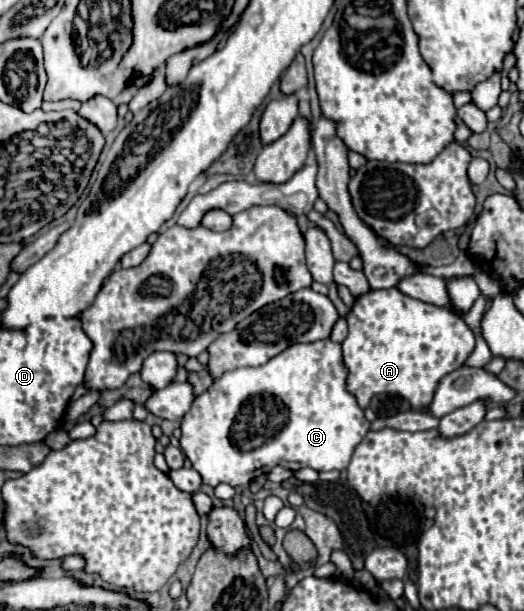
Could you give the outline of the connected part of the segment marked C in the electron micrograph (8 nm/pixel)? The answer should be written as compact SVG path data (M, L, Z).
M330 338L326 340L318 340L318 342L306 342L306 344L294 344L288 346L286 350L282 350L278 356L270 358L266 364L256 366L256 368L238 368L238 370L230 370L226 374L222 374L222 378L218 378L204 394L200 394L192 408L188 410L188 414L182 418L182 438L180 438L180 448L184 450L186 458L192 462L192 468L202 476L204 484L210 486L218 486L220 482L226 482L230 486L248 486L254 478L258 478L260 474L268 474L274 466L284 466L290 468L292 472L300 470L300 468L314 468L316 472L324 472L324 470L346 470L350 464L350 458L358 446L358 442L362 442L362 438L368 434L370 430L370 422L364 416L364 410L356 404L356 398L346 392L346 368L342 364L342 350L338 342L332 342Z

